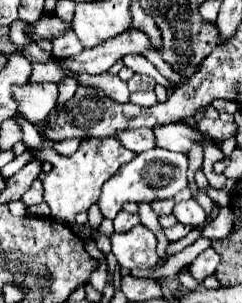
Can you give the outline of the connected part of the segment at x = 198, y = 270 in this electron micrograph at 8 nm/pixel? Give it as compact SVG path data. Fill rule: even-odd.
M207 248L205 252L201 252L201 254L187 266L187 270L189 270L189 274L191 274L197 282L203 282L205 276L211 276L211 274L215 272L217 262L219 262L217 252L211 250L211 248Z

